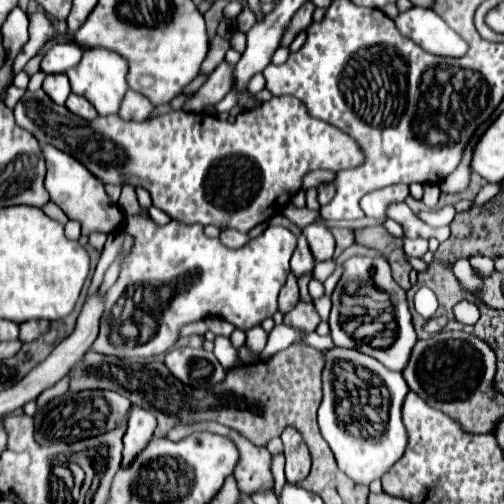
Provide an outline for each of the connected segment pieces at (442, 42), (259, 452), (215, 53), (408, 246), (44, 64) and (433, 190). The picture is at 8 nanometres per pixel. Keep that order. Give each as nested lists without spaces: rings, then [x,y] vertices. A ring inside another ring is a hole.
[[[413,6],[411,10],[401,12],[393,22],[403,36],[411,38],[429,54],[461,58],[467,52],[465,40],[429,8]]]
[[[205,422],[205,424],[193,424],[193,426],[177,426],[171,430],[173,436],[187,436],[191,430],[209,430],[215,434],[223,434],[233,438],[233,442],[239,448],[239,464],[235,466],[235,478],[239,484],[239,490],[247,496],[253,496],[255,492],[265,492],[273,488],[273,474],[271,474],[271,454],[267,448],[257,448],[249,440],[245,440],[241,434],[217,424],[217,422]]]
[[[215,36],[209,46],[209,52],[201,65],[199,74],[210,75],[224,60],[226,52],[231,48],[229,41]]]
[[[403,238],[403,240],[405,240],[405,254],[407,254],[407,256],[421,258],[421,256],[427,252],[427,240],[423,240],[423,238],[417,238],[417,240]]]
[[[55,44],[49,48],[49,52],[43,54],[41,60],[41,70],[45,74],[61,74],[75,64],[79,64],[83,50],[73,44]]]
[[[425,184],[425,194],[423,194],[423,202],[429,206],[429,208],[435,208],[437,200],[439,200],[439,186],[437,184]]]

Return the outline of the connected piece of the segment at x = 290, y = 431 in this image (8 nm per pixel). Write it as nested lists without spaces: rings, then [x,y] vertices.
[[[285,428],[281,434],[281,440],[285,444],[285,474],[287,474],[287,482],[295,484],[299,480],[303,480],[309,474],[311,468],[311,456],[307,450],[305,440],[301,438],[301,434],[295,428]]]

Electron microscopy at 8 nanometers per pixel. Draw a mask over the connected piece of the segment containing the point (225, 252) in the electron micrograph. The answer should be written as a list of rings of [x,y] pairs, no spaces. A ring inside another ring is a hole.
[[[127,216],[123,230],[135,238],[135,246],[133,246],[129,258],[123,262],[123,270],[121,270],[119,280],[109,288],[109,292],[105,296],[105,312],[101,316],[99,336],[91,348],[99,354],[109,354],[109,356],[119,356],[119,358],[165,354],[175,346],[175,342],[179,340],[179,330],[185,324],[191,324],[191,322],[195,322],[199,318],[207,318],[207,316],[221,316],[243,332],[247,332],[253,326],[259,326],[265,318],[271,318],[277,312],[277,296],[289,276],[289,260],[291,260],[291,254],[297,246],[297,238],[287,228],[281,228],[281,226],[269,226],[259,238],[247,242],[239,250],[229,250],[217,238],[207,238],[203,234],[203,226],[199,226],[199,224],[185,226],[185,224],[171,220],[167,226],[157,226],[151,218]],[[167,284],[171,284],[175,288],[175,292],[169,298],[167,308],[163,308],[161,318],[157,320],[157,332],[145,344],[129,346],[129,344],[113,342],[113,338],[111,338],[111,308],[121,298],[121,294],[129,286],[155,286],[155,288],[159,288],[159,286],[167,286]]]

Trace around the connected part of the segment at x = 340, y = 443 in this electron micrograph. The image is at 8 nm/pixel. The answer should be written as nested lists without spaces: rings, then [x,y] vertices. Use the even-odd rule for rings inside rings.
[[[331,348],[325,352],[325,370],[323,370],[323,402],[319,406],[319,428],[321,428],[321,434],[323,438],[327,440],[329,448],[333,450],[335,454],[335,460],[337,460],[337,466],[341,468],[341,472],[345,472],[355,484],[365,484],[369,486],[373,480],[381,480],[385,472],[389,472],[389,468],[403,456],[405,452],[405,446],[407,446],[407,432],[405,432],[405,426],[403,426],[403,420],[401,420],[401,404],[409,392],[403,376],[399,372],[387,372],[387,376],[379,374],[377,370],[377,362],[357,350],[347,350],[347,348]],[[373,376],[377,376],[383,386],[385,384],[391,384],[393,382],[393,406],[381,406],[379,398],[379,390],[373,380]]]

